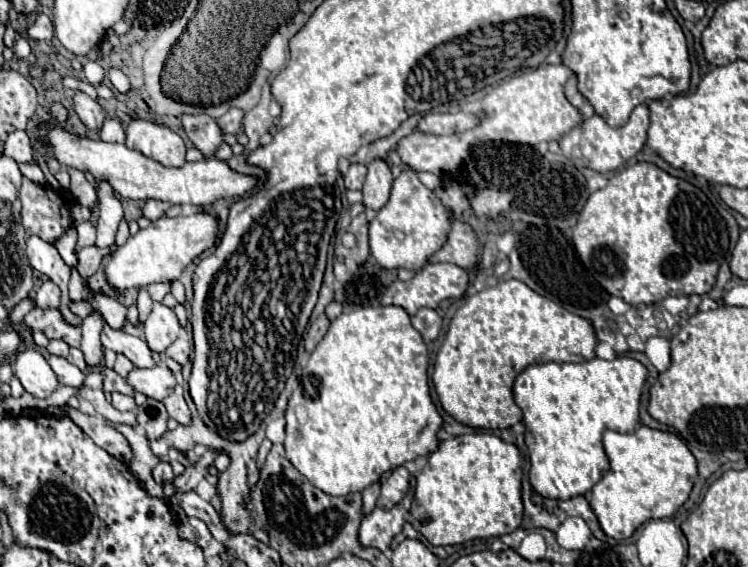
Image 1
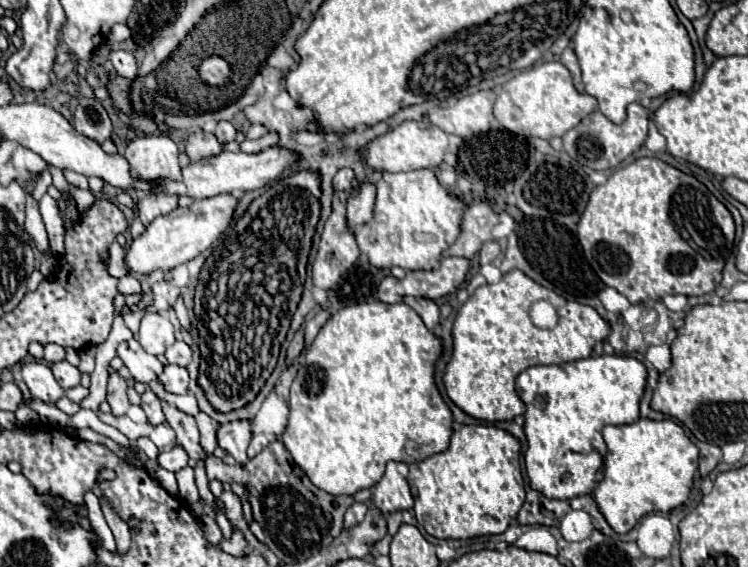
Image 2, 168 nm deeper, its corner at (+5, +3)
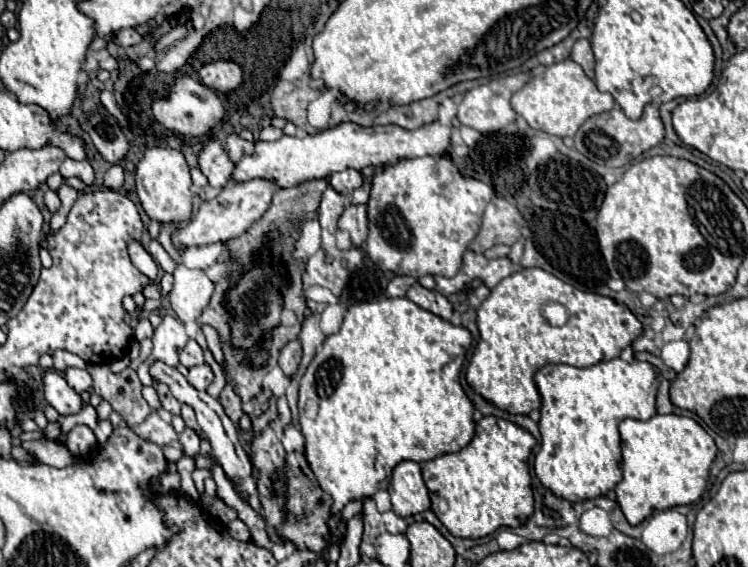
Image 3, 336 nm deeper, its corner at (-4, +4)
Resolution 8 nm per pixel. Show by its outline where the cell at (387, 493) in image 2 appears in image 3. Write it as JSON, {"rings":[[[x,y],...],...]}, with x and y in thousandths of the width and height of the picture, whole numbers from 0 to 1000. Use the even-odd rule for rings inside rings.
{"rings":[[[536,813],[523,838],[520,873],[525,887],[525,901],[533,912],[557,908],[574,898],[574,869],[563,841],[563,824],[555,813]]]}

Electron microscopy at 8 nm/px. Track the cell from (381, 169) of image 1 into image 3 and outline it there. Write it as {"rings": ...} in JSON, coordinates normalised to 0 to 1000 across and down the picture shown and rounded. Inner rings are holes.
{"rings":[[[467,362],[459,379],[453,383],[453,404],[467,407],[469,425],[475,436],[483,436],[493,411],[493,386],[491,386],[491,362]]]}

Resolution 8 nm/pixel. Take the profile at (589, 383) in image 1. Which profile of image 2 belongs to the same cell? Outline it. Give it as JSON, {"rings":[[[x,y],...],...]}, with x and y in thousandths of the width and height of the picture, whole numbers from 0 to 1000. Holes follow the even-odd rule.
{"rings":[[[799,628],[770,635],[759,642],[738,642],[738,646],[711,646],[703,649],[690,667],[690,691],[703,713],[703,748],[701,762],[706,772],[703,836],[709,843],[709,857],[725,868],[730,878],[762,882],[770,875],[789,871],[807,836],[807,801],[810,783],[805,772],[805,755],[810,748],[845,748],[856,737],[856,702],[864,681],[864,646],[850,631],[840,628]]]}

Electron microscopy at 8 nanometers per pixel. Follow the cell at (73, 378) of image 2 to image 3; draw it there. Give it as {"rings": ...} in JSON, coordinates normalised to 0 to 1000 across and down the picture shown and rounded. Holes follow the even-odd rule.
{"rings":[[[95,647],[95,651],[87,654],[87,668],[90,668],[90,675],[92,675],[103,693],[119,690],[122,679],[124,679],[122,661],[119,661],[114,651],[100,651],[100,647]]]}

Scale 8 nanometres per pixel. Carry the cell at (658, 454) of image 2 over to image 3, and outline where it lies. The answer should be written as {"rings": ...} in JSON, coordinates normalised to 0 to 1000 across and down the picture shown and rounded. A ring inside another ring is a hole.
{"rings":[[[876,732],[865,743],[836,739],[828,750],[828,764],[833,845],[822,859],[822,873],[844,926],[854,926],[876,901],[921,891],[940,873],[959,788],[932,743],[908,732]]]}

